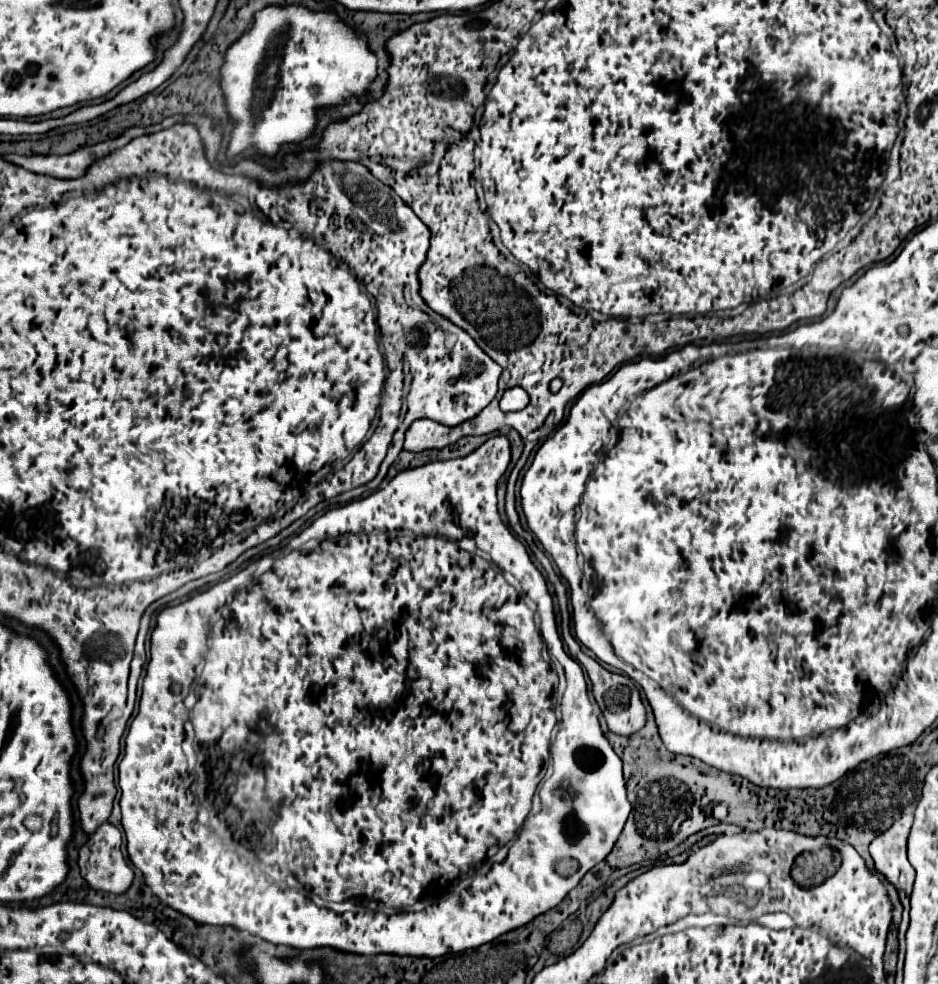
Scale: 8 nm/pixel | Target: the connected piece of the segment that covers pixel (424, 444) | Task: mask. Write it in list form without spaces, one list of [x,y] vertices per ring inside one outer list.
[[[420,418],[418,422],[412,422],[406,430],[404,450],[410,452],[422,452],[430,448],[444,448],[448,444],[454,444],[464,436],[462,424],[460,426],[442,426],[438,422],[430,422],[428,418]]]

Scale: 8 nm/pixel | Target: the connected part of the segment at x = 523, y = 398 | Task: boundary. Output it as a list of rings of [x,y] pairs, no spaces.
[[[516,386],[516,388],[504,390],[499,406],[504,412],[518,411],[525,408],[529,400],[529,396],[524,392],[524,389],[520,386]]]

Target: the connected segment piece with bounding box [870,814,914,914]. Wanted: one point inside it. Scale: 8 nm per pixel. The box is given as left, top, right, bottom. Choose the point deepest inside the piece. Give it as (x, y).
(888, 850)

